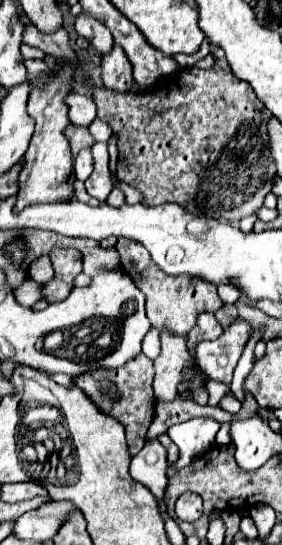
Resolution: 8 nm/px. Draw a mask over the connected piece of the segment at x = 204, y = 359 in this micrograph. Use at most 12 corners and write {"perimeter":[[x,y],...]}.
{"perimeter":[[237,319],[215,341],[195,345],[195,361],[209,379],[231,383],[251,337]]}

